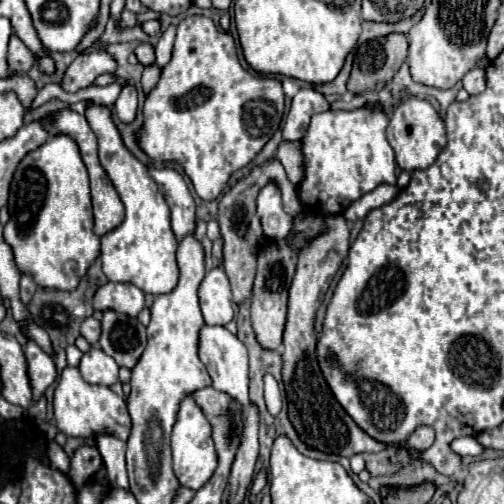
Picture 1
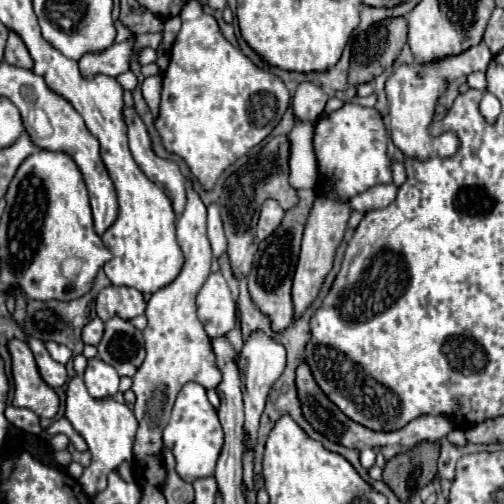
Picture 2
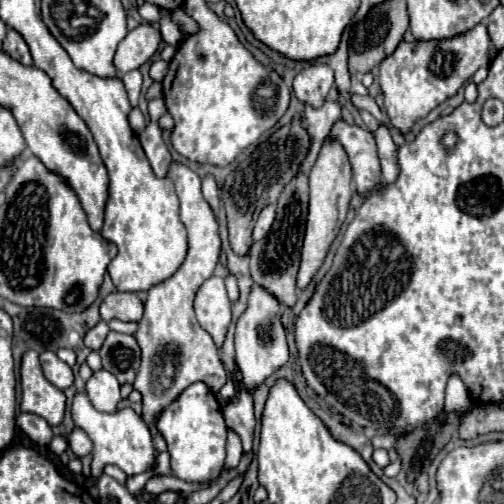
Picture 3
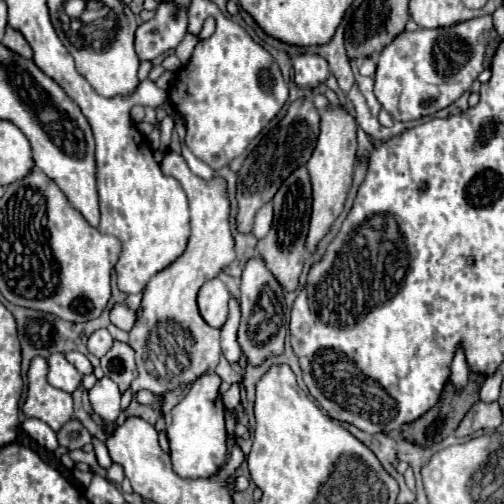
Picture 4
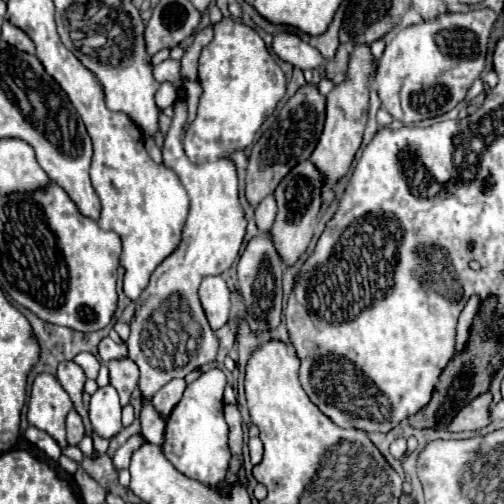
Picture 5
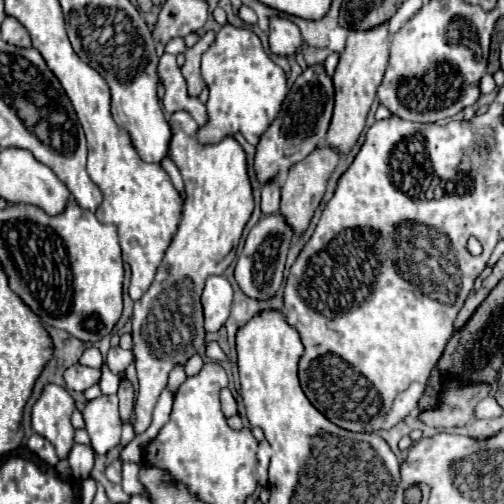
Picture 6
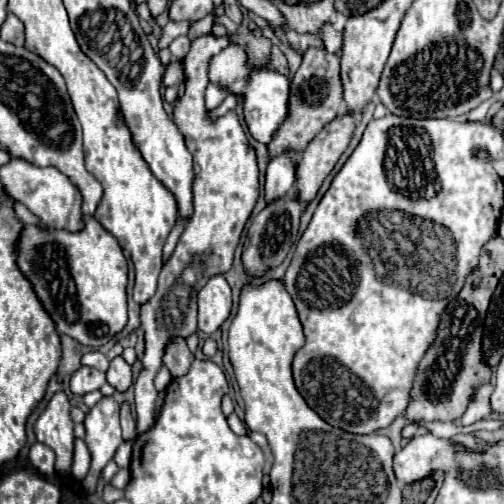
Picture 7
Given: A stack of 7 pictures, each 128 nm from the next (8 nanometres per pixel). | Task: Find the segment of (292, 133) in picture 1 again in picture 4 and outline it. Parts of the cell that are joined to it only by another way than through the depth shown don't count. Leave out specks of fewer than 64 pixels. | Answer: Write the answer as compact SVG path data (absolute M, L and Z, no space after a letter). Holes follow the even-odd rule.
M298 54L290 56L290 62L296 72L296 84L316 84L316 82L326 82L326 76L330 74L328 62L318 56L318 54Z

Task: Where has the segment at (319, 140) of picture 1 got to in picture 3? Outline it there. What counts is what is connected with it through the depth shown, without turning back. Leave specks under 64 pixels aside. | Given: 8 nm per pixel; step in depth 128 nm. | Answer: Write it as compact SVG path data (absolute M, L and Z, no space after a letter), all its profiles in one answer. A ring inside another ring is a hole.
M338 120L332 126L330 136L338 138L350 156L356 192L366 194L376 188L380 184L380 160L374 136L354 124L346 124L344 120Z

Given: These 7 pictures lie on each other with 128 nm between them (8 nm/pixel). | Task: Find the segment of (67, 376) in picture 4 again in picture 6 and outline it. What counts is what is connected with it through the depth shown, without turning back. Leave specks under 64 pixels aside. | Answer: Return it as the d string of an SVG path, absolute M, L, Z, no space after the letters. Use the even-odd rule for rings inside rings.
M74 364L64 374L64 380L66 380L66 388L68 390L72 390L72 392L84 392L86 388L98 384L100 376L102 376L100 368L88 368L88 366L82 366L82 364Z

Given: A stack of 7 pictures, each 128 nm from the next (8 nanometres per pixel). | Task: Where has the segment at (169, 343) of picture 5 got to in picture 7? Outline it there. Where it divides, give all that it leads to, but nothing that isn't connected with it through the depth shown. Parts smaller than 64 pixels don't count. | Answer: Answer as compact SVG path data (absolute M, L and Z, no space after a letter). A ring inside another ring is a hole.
M214 34L200 36L192 42L190 52L184 56L184 96L174 106L174 124L186 140L186 148L194 154L194 214L186 224L172 258L164 264L154 298L140 308L142 328L146 334L144 370L134 384L136 402L136 428L138 434L152 428L158 390L154 388L154 376L162 366L162 354L166 342L174 336L188 336L196 332L196 294L216 274L226 274L232 266L234 250L240 242L246 220L258 200L258 162L256 152L250 146L246 132L234 110L210 120L204 104L204 92L210 84L208 66L210 58L220 54L230 44L228 38Z

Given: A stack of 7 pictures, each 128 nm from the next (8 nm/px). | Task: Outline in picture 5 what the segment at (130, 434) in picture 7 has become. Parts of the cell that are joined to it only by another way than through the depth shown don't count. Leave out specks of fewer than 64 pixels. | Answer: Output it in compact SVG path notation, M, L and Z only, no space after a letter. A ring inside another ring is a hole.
M130 358L108 362L110 368L110 384L120 394L120 404L126 406L130 402L132 390L138 386L138 368Z

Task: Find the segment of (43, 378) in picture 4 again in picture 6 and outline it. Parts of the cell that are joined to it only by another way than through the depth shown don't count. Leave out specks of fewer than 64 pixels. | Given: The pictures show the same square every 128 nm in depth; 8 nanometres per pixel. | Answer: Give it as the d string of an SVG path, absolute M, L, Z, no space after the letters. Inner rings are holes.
M48 384L32 408L32 430L52 442L60 460L64 460L74 446L74 428L70 424L72 412L72 396L66 388L56 384Z

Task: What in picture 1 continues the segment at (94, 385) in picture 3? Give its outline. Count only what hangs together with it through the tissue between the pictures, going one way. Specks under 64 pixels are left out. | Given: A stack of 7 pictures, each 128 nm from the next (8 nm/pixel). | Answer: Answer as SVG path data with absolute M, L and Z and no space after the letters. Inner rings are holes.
M94 346L90 352L86 352L82 356L80 372L82 372L82 378L88 384L114 386L118 382L118 364L116 364L116 360L112 360L108 354L100 352L98 346Z

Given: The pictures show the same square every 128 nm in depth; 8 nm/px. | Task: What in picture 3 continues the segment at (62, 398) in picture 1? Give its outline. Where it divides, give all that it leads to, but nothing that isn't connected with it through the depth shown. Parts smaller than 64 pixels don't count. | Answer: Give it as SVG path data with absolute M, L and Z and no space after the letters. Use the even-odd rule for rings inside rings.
M76 394L74 402L72 402L72 418L74 418L74 424L78 428L82 428L88 434L88 438L94 442L92 476L86 480L88 486L98 482L102 468L106 464L118 466L120 470L124 470L126 476L136 476L136 474L142 474L146 470L154 470L158 454L156 454L156 448L152 444L150 428L142 420L142 416L138 416L132 408L124 408L116 414L102 414L90 404L86 394Z

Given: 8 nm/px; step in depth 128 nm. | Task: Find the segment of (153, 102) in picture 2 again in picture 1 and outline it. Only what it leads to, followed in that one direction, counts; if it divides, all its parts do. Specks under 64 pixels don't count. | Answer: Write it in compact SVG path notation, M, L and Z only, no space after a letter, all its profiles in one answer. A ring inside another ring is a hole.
M148 66L144 68L144 74L142 74L142 88L144 88L144 94L148 94L160 80L160 68L158 66Z

